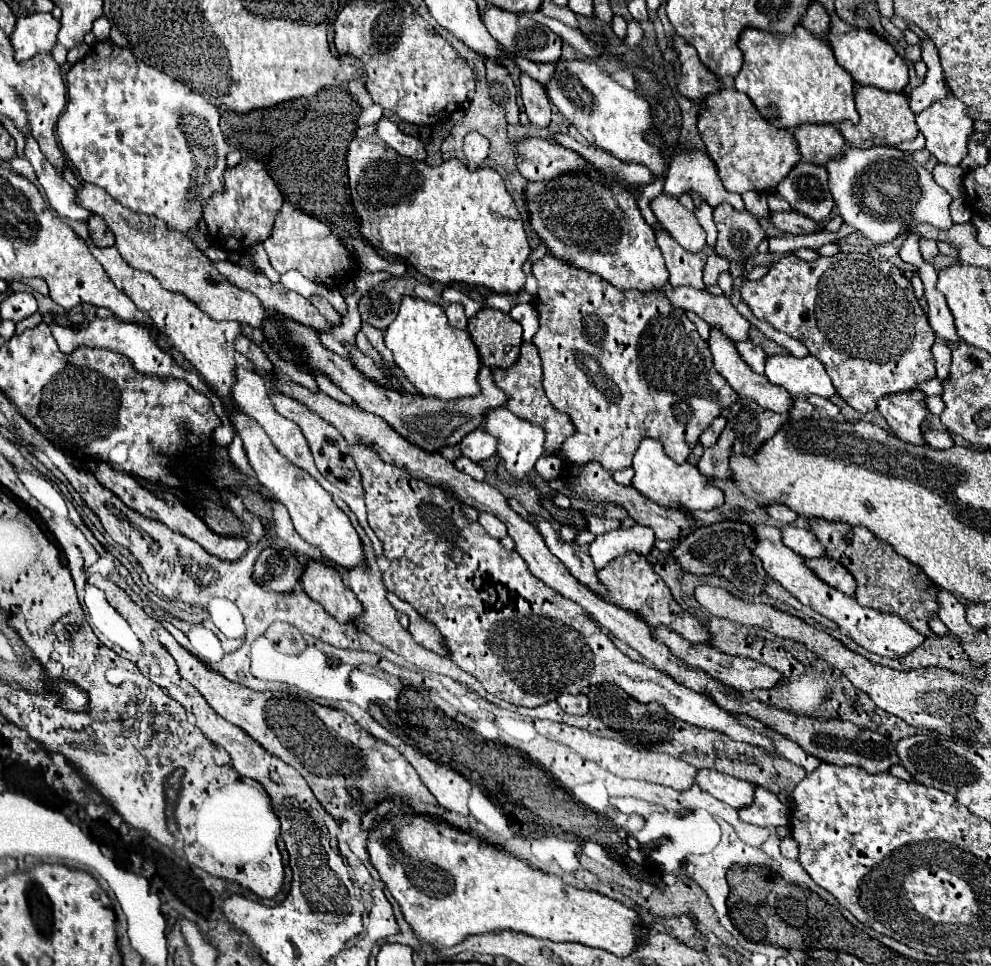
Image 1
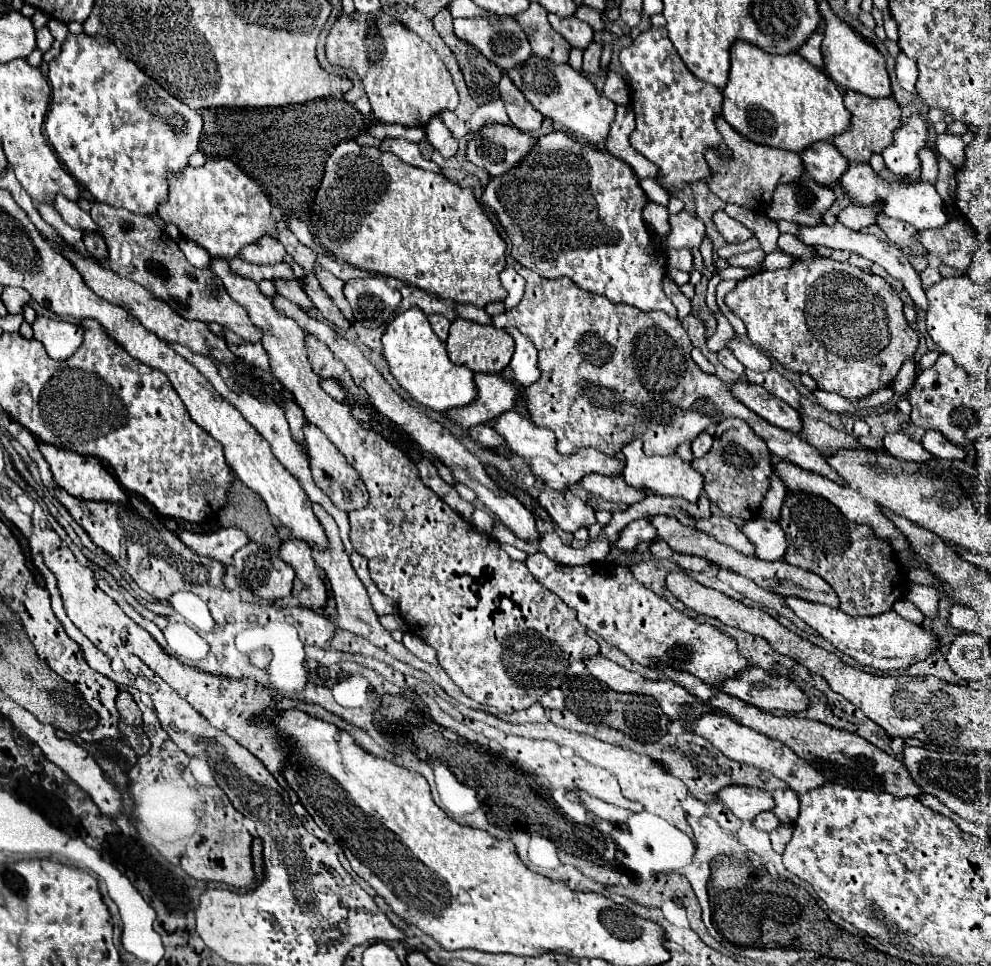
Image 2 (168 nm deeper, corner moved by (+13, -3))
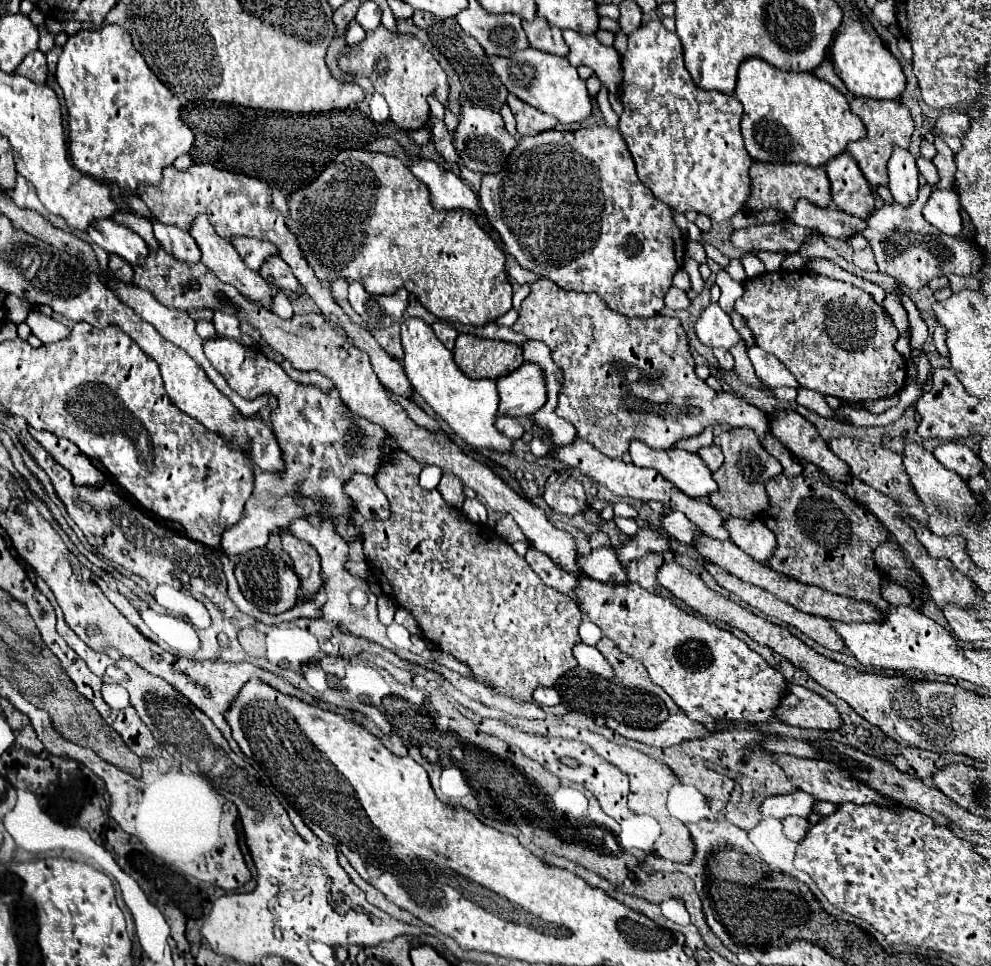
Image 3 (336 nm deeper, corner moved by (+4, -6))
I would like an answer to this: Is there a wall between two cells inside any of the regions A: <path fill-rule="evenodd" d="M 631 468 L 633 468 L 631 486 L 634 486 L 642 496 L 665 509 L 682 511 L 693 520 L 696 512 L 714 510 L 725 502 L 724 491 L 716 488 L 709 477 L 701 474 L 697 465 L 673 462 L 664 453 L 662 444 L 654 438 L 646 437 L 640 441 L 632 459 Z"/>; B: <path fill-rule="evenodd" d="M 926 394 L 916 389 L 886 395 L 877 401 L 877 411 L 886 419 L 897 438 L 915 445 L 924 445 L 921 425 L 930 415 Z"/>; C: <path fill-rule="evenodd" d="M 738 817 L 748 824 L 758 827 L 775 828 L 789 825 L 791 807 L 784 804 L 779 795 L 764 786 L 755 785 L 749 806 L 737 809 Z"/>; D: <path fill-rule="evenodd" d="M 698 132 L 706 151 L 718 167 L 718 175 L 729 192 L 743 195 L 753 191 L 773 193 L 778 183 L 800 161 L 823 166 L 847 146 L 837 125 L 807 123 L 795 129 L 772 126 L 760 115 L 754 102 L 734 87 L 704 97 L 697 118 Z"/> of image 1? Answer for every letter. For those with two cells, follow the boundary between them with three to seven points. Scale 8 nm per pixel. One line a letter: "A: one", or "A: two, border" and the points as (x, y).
A: one
B: one
C: one
D: two, border (792, 129), (791, 132), (801, 160)

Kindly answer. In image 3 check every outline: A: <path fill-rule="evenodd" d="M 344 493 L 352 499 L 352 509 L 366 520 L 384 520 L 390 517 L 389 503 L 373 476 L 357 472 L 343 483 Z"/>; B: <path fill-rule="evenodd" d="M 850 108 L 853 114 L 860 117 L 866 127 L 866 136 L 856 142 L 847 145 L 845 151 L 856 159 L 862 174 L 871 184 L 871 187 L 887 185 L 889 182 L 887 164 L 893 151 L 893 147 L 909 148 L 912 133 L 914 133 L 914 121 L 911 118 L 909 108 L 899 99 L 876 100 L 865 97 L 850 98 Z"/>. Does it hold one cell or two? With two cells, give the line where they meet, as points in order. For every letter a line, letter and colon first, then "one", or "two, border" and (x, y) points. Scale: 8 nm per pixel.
A: one
B: one

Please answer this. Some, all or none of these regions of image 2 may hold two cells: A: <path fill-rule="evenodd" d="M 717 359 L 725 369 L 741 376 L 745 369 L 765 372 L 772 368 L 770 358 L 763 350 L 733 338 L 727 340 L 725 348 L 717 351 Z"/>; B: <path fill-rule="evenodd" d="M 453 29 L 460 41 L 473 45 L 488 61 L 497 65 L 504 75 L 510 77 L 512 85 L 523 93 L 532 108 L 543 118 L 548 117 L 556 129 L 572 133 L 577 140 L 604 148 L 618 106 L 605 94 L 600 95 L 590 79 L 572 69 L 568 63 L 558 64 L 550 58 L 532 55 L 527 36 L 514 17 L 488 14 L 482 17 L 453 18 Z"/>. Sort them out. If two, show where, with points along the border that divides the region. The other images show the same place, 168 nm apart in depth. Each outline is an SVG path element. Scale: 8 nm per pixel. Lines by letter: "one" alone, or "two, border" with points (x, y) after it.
A: two, border (727, 346), (728, 350), (746, 368)
B: two, border (531, 55), (517, 63), (503, 71)

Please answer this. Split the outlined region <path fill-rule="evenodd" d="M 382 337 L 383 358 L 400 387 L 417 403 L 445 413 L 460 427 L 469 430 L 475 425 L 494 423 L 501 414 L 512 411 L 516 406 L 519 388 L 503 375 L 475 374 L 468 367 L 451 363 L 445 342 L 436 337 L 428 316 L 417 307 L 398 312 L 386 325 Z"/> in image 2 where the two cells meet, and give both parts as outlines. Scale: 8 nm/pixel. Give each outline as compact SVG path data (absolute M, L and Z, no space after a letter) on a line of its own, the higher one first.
M417 307L398 312L386 325L382 336L382 355L397 383L417 403L439 411L450 412L465 408L477 399L475 372L468 367L451 363L445 342L440 341L429 324L428 316Z
M497 373L475 374L478 396L465 408L457 408L446 412L449 420L468 429L475 425L496 422L501 414L512 411L520 396L519 388L503 375Z

